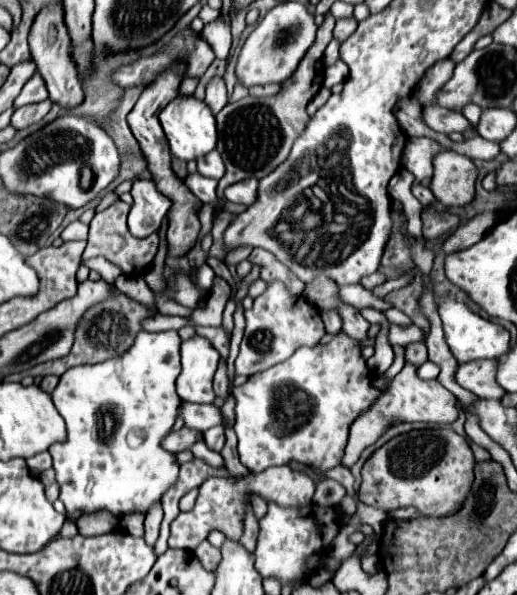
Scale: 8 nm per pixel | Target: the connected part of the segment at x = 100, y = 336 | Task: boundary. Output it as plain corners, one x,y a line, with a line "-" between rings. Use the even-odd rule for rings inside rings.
118,293
116,299
106,299
106,301
94,305
92,309
88,309
84,313
84,319
76,327
74,347
72,347
72,351
64,359
54,359
54,361
42,363
38,367
32,367
30,369
30,375
46,375
46,373
52,373
52,375
58,375
60,377
62,373
66,373
68,369
72,369
76,365
100,363
100,361
118,357
118,355
122,355
132,345
136,333
140,331
140,319
150,317
150,315
152,313
144,305
136,303
134,299
130,299
124,293

